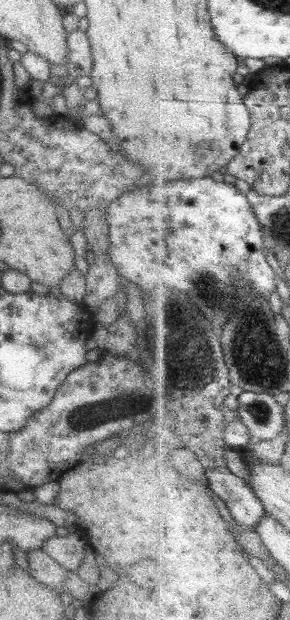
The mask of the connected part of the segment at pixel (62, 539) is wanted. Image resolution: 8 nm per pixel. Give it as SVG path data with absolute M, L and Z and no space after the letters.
M76 532L67 536L48 537L40 548L51 560L67 571L75 571L83 562L85 553L84 538L77 536Z

